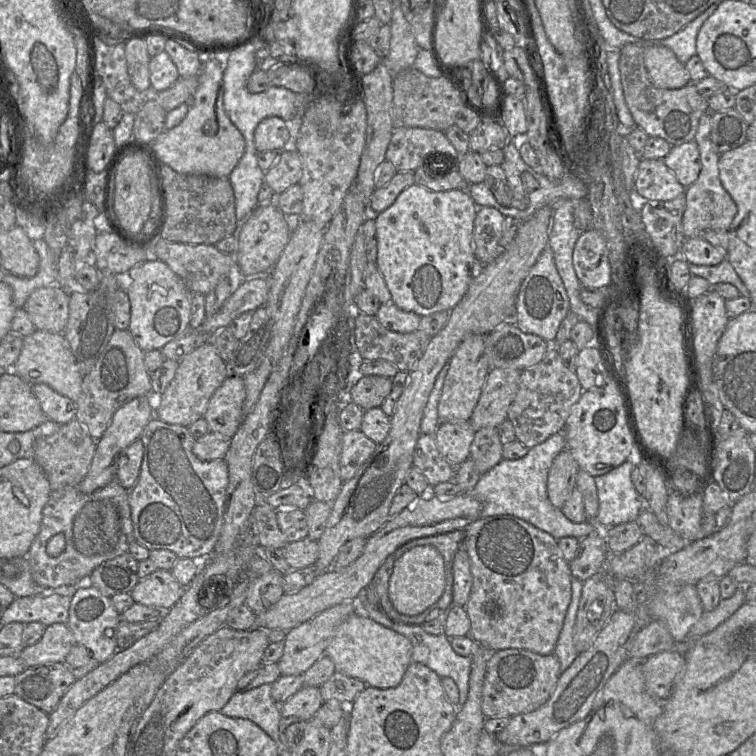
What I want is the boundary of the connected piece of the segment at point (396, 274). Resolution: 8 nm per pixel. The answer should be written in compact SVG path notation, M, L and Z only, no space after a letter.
M412 184L399 194L390 207L374 215L378 247L376 265L398 308L422 317L451 311L461 301L478 267L483 266L474 256L473 232L477 209L467 190L436 192Z

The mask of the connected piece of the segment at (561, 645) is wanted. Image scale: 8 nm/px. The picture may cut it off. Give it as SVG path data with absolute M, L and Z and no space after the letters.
M574 577L571 578L571 601L567 608L563 626L553 652L560 662L562 672L570 667L579 654L573 642L573 634L582 587L582 581Z

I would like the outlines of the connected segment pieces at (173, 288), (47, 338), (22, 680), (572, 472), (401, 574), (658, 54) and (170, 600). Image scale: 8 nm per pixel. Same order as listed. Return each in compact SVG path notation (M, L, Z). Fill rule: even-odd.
M149 258L131 268L128 273L132 279L127 290L130 300L128 331L139 348L143 351L160 350L190 329L190 291L165 262Z
M37 329L31 335L23 338L21 353L12 369L6 369L9 374L16 374L31 385L46 384L59 394L68 397L75 404L81 394L83 374L81 368L71 351L69 342L62 333L53 333Z
M63 662L27 667L14 677L14 694L46 714L55 710L61 698L77 680Z
M568 448L553 460L548 473L547 494L552 505L561 509L576 487L579 467Z
M431 545L416 546L395 561L389 581L389 597L400 614L416 616L441 598L445 585L445 564L442 555Z
M666 46L645 48L644 61L650 80L658 88L678 89L691 82L685 64Z
M158 568L141 578L130 594L135 603L167 611L180 600L183 592L184 588L171 571Z

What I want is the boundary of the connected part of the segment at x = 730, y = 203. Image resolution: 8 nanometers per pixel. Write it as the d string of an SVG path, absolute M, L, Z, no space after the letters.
M707 111L701 116L694 138L700 152L701 171L697 180L684 192L686 208L682 217L682 226L686 238L700 237L700 232L706 229L728 231L737 213L736 203L724 189L719 178L718 160L720 154L710 139L712 113Z

